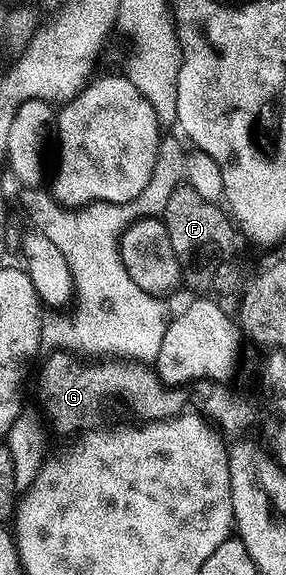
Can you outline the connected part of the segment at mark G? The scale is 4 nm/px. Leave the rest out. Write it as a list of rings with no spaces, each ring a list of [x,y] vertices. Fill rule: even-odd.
[[[54,348],[44,358],[38,370],[38,402],[51,428],[58,434],[81,435],[97,427],[94,425],[109,402],[123,402],[138,420],[161,420],[187,409],[187,391],[167,386],[153,365],[117,356],[83,360],[77,353],[65,348]]]

